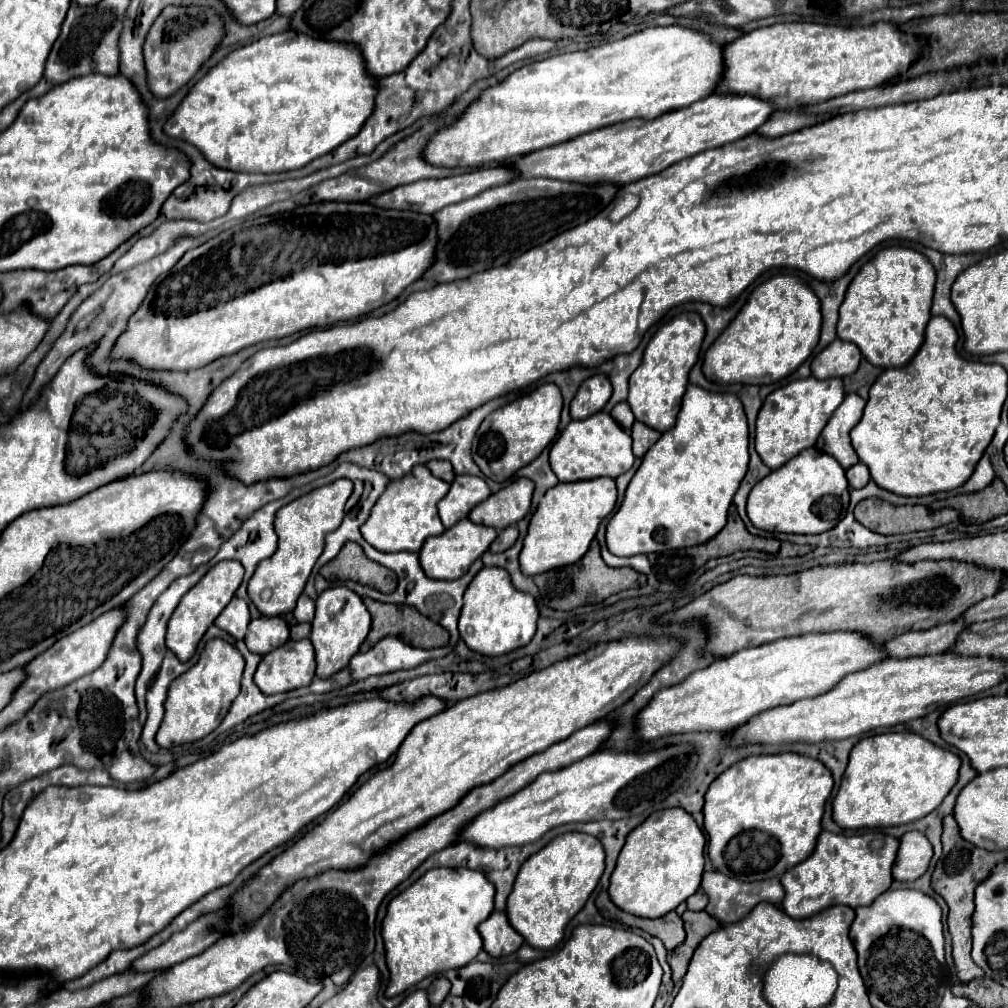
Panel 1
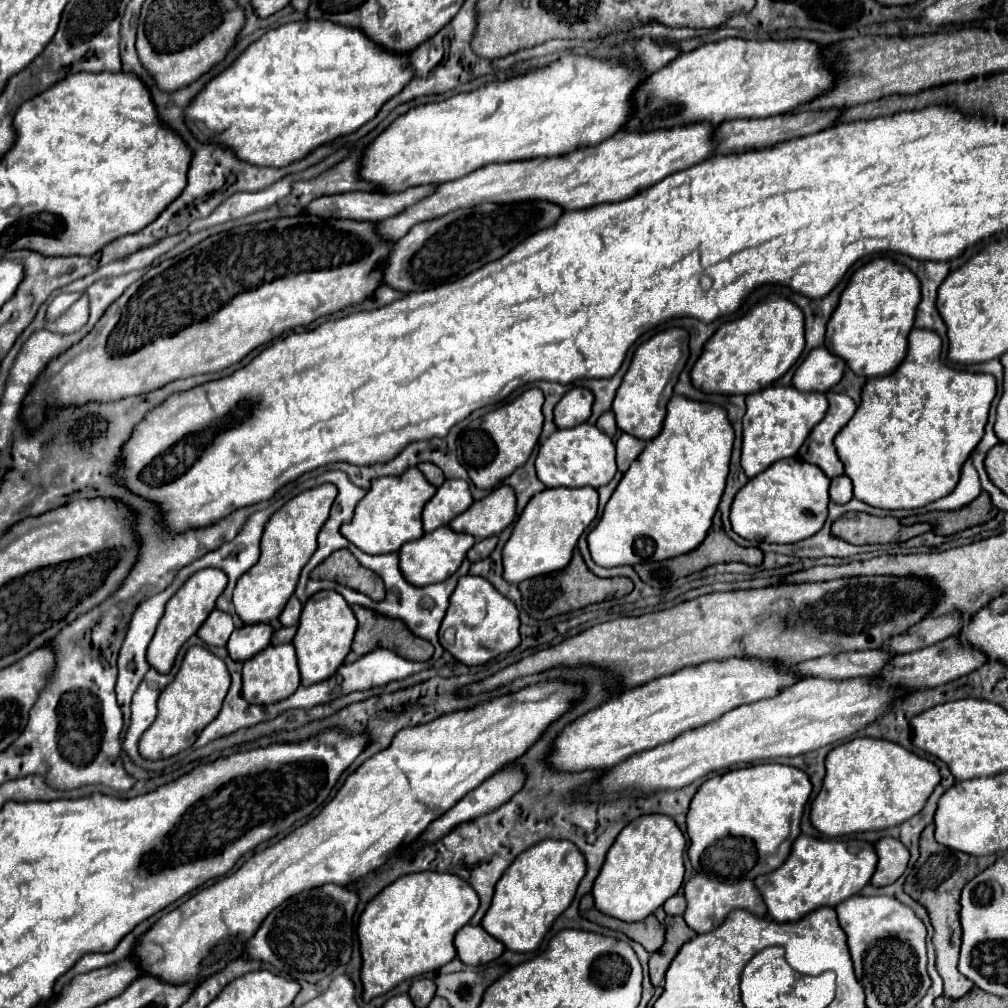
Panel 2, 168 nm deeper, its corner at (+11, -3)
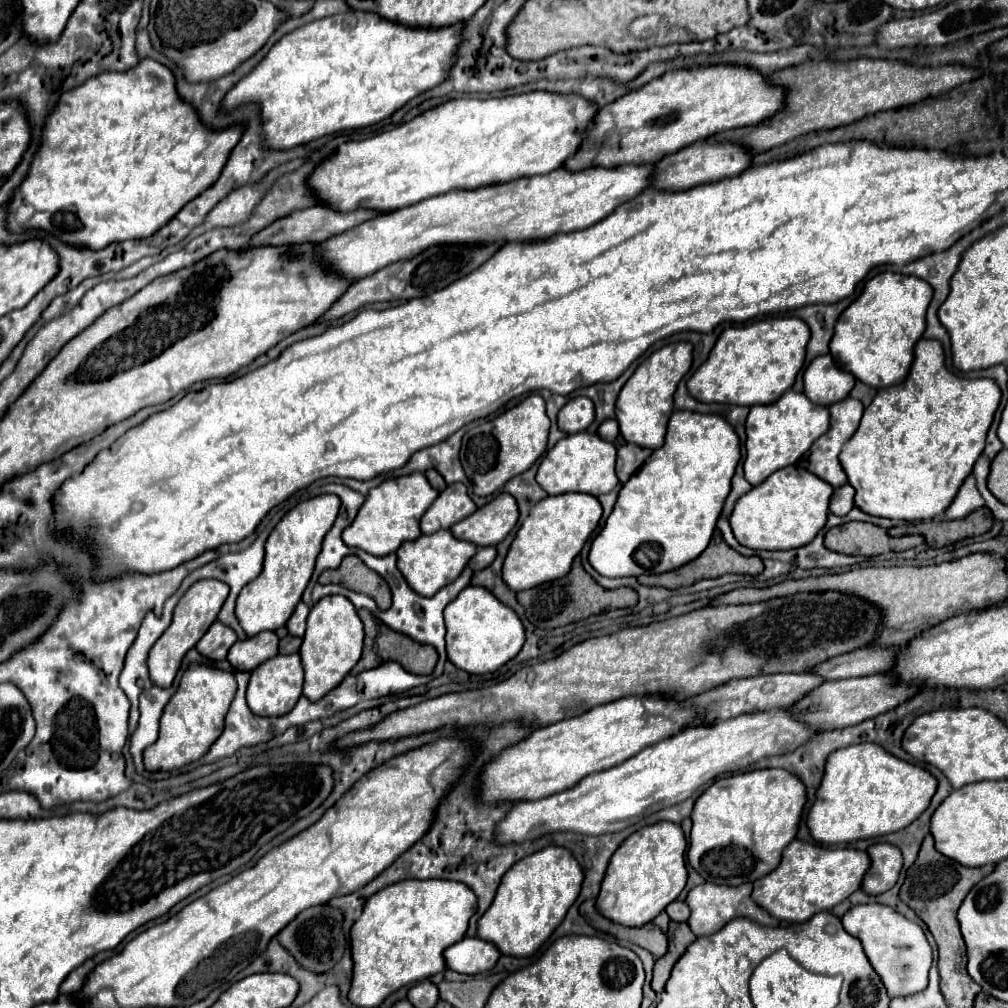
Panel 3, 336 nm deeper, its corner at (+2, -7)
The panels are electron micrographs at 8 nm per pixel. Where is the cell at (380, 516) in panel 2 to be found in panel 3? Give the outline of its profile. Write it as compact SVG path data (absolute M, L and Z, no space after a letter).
M421 472L389 478L369 490L353 524L343 530L343 542L347 546L361 548L373 556L387 556L395 552L403 542L417 540L417 536L421 536L419 520L437 496L439 492L427 482L425 474Z

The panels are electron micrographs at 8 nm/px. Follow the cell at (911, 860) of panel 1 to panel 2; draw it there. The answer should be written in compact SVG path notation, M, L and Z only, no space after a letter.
M880 838L876 842L876 854L878 854L878 866L870 884L874 886L894 884L908 866L910 860L908 848L896 838Z

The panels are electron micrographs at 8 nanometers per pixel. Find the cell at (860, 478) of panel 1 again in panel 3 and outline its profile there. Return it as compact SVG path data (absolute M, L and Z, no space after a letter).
M849 484L835 488L831 496L829 512L833 512L835 516L845 516L853 508L853 496L855 496L855 490Z

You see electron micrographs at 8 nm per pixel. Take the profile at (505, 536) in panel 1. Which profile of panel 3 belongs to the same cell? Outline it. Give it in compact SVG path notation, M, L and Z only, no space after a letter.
M485 546L485 548L479 548L477 550L477 554L469 560L469 568L473 570L473 572L477 572L477 570L481 570L481 568L487 568L493 560L495 560L495 546Z

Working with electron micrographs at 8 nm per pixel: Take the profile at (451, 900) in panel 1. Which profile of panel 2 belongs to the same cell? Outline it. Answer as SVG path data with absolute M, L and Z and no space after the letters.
M420 872L398 878L370 900L358 922L362 950L364 1002L382 996L400 982L436 972L456 958L454 936L470 922L480 906L476 890L460 876L440 872Z

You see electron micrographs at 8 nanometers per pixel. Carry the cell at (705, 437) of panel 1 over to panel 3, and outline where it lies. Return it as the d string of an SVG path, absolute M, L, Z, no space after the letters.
M675 410L665 444L619 490L613 512L591 544L589 564L607 578L637 578L695 560L711 540L739 458L739 438L723 416Z

